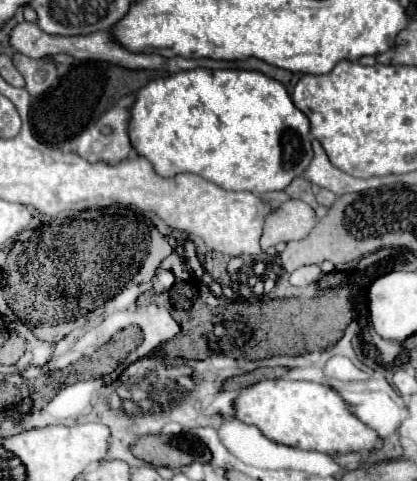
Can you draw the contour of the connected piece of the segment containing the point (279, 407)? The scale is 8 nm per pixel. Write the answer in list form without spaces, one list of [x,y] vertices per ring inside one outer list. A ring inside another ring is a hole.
[[[265,379],[245,387],[235,399],[235,419],[259,427],[259,431],[277,443],[321,453],[373,451],[379,435],[365,427],[345,407],[345,401],[331,387],[313,381]]]

